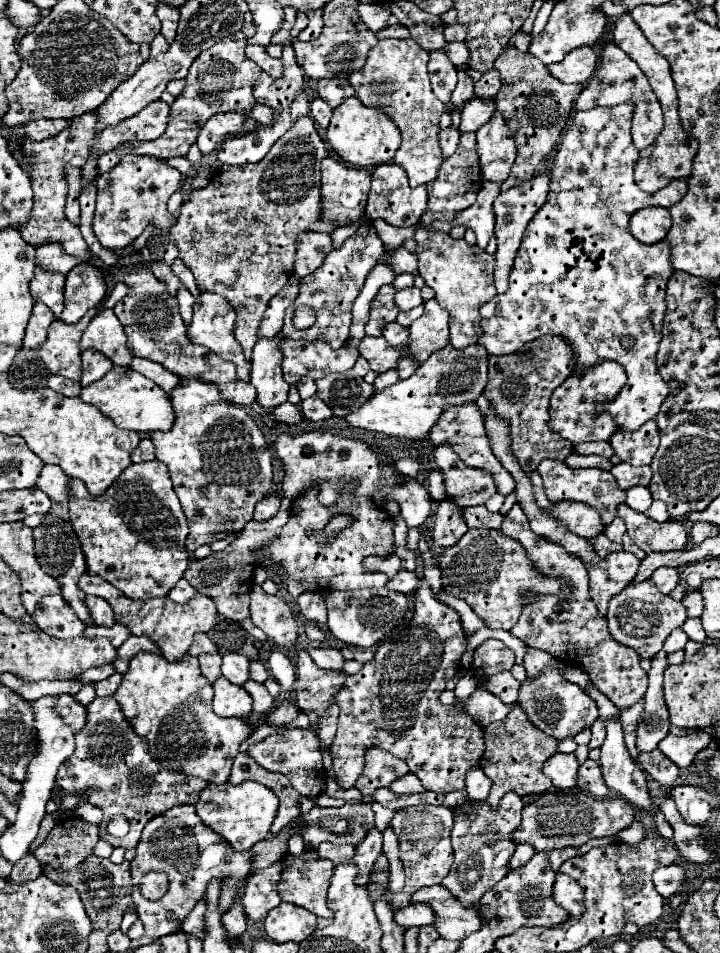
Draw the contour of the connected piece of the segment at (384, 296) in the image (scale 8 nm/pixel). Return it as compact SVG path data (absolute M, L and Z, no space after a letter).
M384 285L378 289L370 307L370 321L366 323L366 335L378 337L384 325L396 321L396 315L400 309L394 303L394 293L396 293L394 285Z

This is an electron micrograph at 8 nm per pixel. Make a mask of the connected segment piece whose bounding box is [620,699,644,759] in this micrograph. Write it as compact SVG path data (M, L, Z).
M640 699L634 707L626 707L620 711L620 721L624 723L624 739L626 739L626 747L630 751L630 755L636 759L638 757L638 749L636 749L636 727L638 727L638 717L644 711L644 701Z

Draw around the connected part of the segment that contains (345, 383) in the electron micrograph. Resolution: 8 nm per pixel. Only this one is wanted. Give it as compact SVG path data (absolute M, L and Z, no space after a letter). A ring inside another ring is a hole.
M326 375L324 379L316 381L318 397L332 409L336 417L348 417L350 413L358 411L370 395L376 393L374 385L366 383L358 375Z

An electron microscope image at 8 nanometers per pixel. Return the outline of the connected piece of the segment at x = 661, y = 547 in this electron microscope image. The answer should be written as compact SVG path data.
M624 503L616 511L618 517L624 519L630 539L644 551L676 551L684 549L688 545L688 533L686 527L680 521L664 521L658 523L644 513L628 509Z

